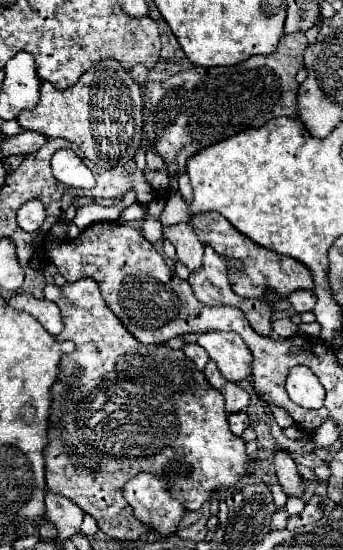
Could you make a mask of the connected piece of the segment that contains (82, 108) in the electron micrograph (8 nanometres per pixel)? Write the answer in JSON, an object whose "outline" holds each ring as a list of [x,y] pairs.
{"outline":[[[114,60],[90,68],[70,90],[54,90],[48,82],[40,86],[40,100],[34,110],[18,116],[24,130],[34,130],[46,138],[64,138],[84,152],[100,168],[116,168],[134,160],[142,142],[142,94],[132,76]]]}

